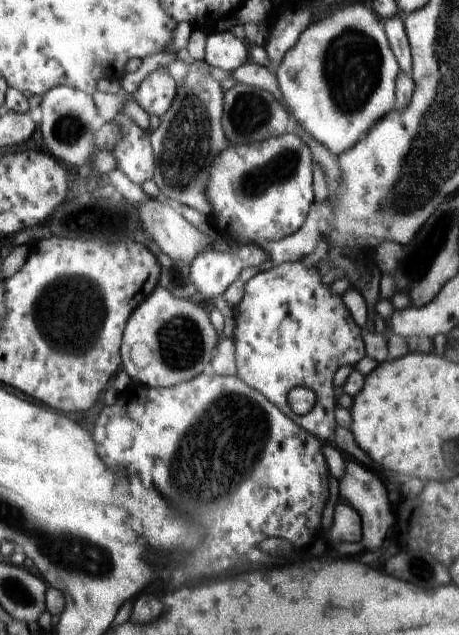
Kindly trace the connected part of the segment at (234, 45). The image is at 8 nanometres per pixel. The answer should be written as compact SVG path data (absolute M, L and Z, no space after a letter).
M211 30L206 37L204 60L220 75L234 73L250 60L242 39L239 32Z

